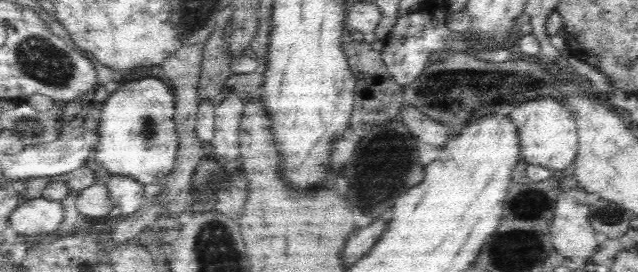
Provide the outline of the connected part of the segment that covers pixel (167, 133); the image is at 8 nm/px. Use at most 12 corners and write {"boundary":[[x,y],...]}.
{"boundary":[[120,82],[103,101],[91,164],[115,218],[136,212],[178,147],[168,86]]}

